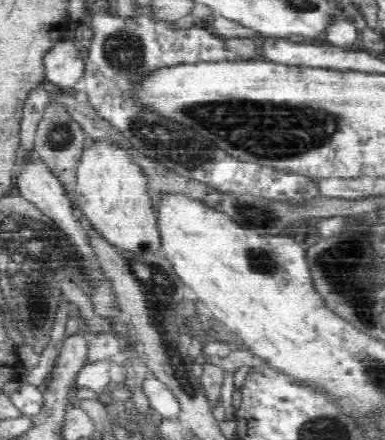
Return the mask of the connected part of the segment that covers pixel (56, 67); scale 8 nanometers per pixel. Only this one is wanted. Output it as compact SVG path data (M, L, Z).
M67 36L55 44L51 51L43 56L43 67L47 71L47 80L60 86L63 91L68 87L80 87L84 76L85 61L79 57L81 48L76 39Z

